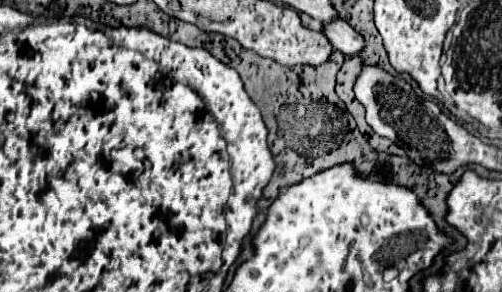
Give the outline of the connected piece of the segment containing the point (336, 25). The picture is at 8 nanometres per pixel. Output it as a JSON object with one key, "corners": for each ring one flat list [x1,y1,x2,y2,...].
{"corners":[[341,18,325,24,323,26,323,34,329,38,329,42,333,44,333,48,339,50,339,52,343,52,345,56,357,56,365,48,365,38,359,32,355,32]]}

